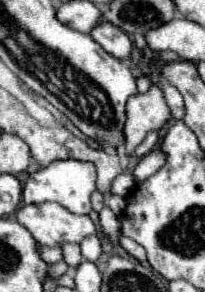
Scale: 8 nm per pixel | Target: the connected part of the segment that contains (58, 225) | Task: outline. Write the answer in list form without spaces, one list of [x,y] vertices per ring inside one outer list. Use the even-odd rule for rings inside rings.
[[[51,202],[23,206],[17,212],[17,222],[43,246],[63,246],[69,240],[83,240],[83,236],[95,234],[97,230],[89,216],[71,214]]]

